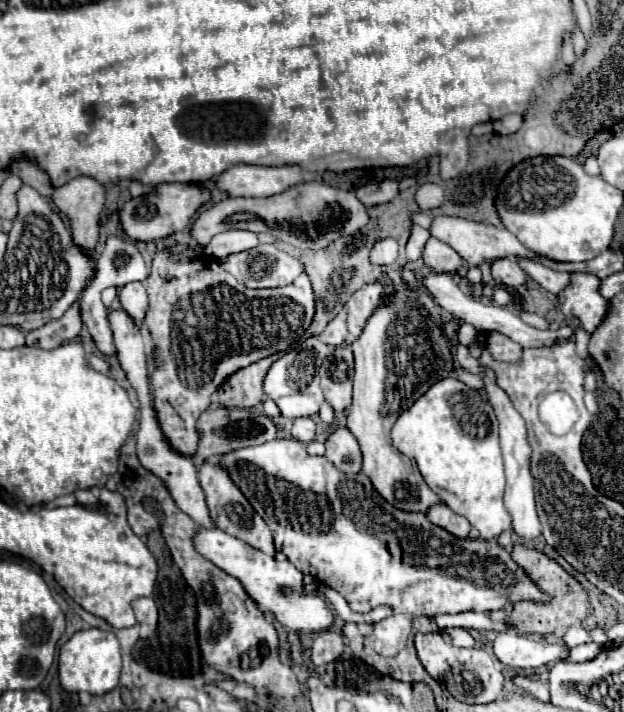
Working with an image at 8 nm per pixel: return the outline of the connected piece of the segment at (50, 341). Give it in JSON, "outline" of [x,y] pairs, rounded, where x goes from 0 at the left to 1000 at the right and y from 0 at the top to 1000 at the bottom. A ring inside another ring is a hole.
{"outline":[[[122,423],[96,448],[42,468],[42,485],[64,490],[90,490],[99,482],[122,476],[128,471],[128,462],[131,462],[128,423]]]}

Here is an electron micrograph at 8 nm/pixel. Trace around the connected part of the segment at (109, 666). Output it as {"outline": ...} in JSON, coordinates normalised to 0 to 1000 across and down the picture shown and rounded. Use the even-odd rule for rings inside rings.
{"outline":[[[138,883],[119,889],[96,912],[93,926],[93,948],[96,962],[109,973],[144,973],[144,976],[167,976],[189,962],[196,926],[192,926],[192,903],[179,886],[163,883]]]}

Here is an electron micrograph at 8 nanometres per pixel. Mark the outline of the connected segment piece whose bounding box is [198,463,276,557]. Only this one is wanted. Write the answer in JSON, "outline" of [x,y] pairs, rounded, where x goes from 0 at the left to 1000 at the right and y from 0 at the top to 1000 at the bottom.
{"outline":[[[327,650],[317,662],[317,673],[321,681],[330,692],[330,706],[337,715],[337,726],[343,732],[343,737],[349,743],[356,743],[359,749],[397,763],[407,771],[417,771],[420,777],[442,782],[442,771],[436,763],[436,749],[429,743],[429,737],[423,735],[423,729],[404,715],[404,709],[394,704],[394,698],[385,692],[385,687],[378,687],[378,681],[372,681],[372,676],[365,676],[365,664],[359,664],[359,659],[353,659],[353,653],[343,650]]]}

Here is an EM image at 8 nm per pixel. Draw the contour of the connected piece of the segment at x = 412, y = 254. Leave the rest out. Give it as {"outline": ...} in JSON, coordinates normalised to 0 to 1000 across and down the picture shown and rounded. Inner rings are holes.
{"outline":[[[673,316],[660,319],[660,330],[657,330],[654,344],[651,344],[651,361],[654,361],[654,367],[667,367],[676,358],[679,344],[683,344],[686,336],[689,336],[689,324],[686,322],[676,322]]]}

